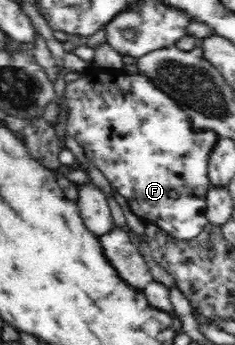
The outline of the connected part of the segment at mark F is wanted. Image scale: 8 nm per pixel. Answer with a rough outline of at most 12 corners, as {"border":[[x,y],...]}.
{"border":[[142,74],[65,86],[67,131],[144,222],[208,223],[219,137]]}

